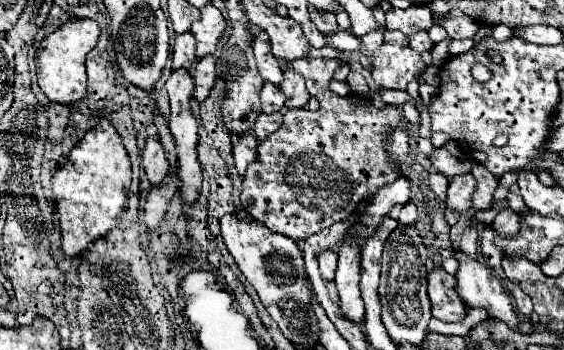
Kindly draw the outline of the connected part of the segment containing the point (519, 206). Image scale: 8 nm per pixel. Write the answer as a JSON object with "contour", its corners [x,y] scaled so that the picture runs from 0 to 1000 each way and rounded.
{"contour":[[[901,546],[901,574],[904,574],[904,597],[911,597],[918,614],[929,614],[929,609],[936,609],[936,586],[929,580],[929,569],[926,569],[918,551],[908,551],[908,546]]]}

